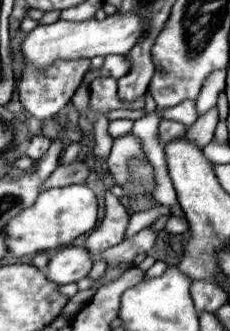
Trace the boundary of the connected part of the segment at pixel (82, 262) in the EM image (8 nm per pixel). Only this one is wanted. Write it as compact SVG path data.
M69 245L69 247L63 247L53 253L45 275L51 281L55 281L57 285L77 283L89 275L91 267L93 267L93 261L91 261L89 249Z

